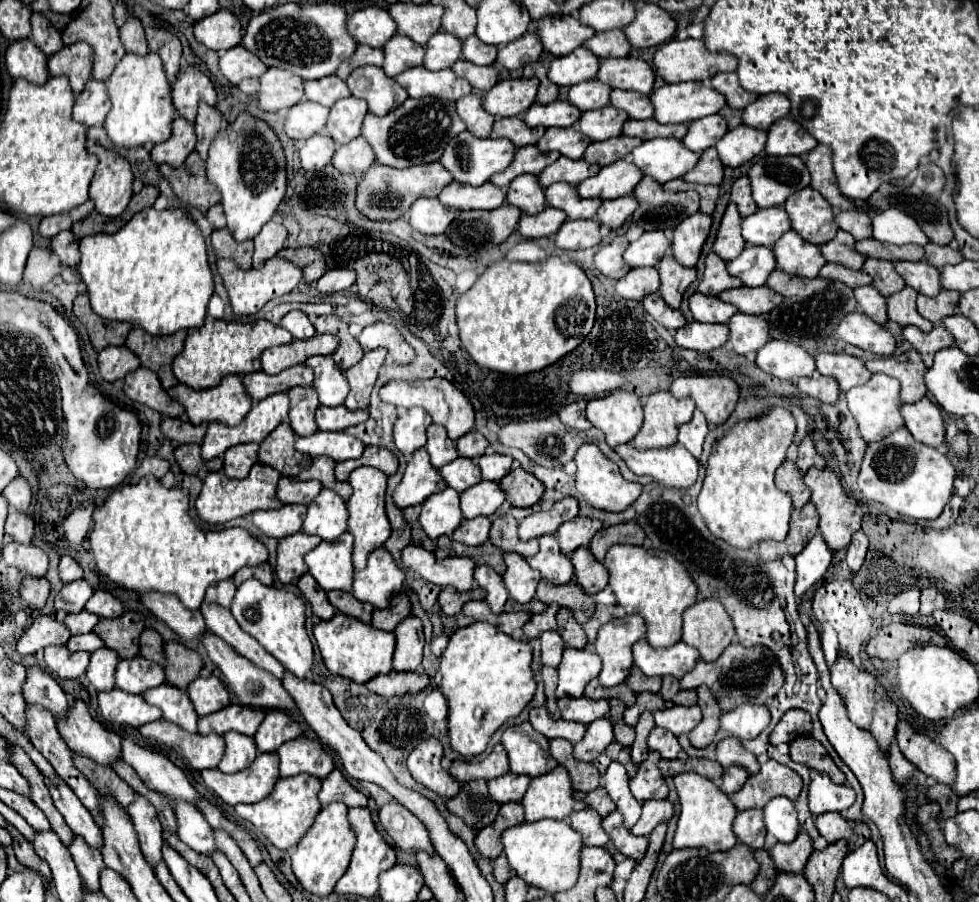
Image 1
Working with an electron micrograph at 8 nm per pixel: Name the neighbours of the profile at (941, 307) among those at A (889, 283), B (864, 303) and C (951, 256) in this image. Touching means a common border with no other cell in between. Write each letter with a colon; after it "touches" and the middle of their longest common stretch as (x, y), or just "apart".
A: apart
B: apart
C: apart

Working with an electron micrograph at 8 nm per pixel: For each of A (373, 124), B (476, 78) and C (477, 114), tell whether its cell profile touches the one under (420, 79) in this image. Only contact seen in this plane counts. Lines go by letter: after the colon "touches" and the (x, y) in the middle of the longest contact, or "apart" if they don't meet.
A: touches (433, 97)
B: touches (463, 79)
C: touches (464, 97)

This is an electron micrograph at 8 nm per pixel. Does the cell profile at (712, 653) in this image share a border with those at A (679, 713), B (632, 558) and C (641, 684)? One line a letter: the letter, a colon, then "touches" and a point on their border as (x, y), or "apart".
A: apart
B: touches (681, 619)
C: apart

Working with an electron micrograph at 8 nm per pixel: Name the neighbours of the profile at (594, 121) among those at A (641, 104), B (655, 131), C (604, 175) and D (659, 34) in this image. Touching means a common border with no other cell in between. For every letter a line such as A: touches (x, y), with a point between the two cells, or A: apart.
A: touches (619, 109)
B: touches (622, 126)
C: apart
D: apart

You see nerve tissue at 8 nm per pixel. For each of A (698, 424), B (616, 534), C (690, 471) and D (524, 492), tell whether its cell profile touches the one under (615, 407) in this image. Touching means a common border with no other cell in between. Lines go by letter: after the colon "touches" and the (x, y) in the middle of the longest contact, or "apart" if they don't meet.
A: apart
B: apart
C: touches (622, 444)
D: apart

